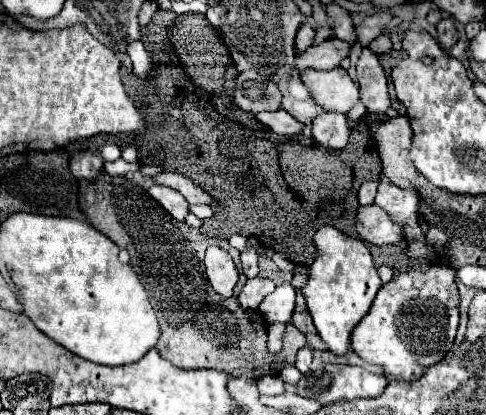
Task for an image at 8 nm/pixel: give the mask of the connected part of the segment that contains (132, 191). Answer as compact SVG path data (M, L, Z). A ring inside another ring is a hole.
M101 171L95 183L79 183L79 199L81 209L97 231L119 247L131 247L131 265L159 317L161 337L157 351L167 361L181 369L219 369L233 377L253 381L265 375L279 375L283 367L295 365L297 351L307 343L297 327L291 323L287 325L283 349L277 355L271 355L265 347L267 325L263 315L259 311L243 309L235 297L225 299L209 287L203 267L207 247L217 245L231 255L237 255L225 239L207 237L199 229L175 221L145 193L145 189L125 177L109 177Z

